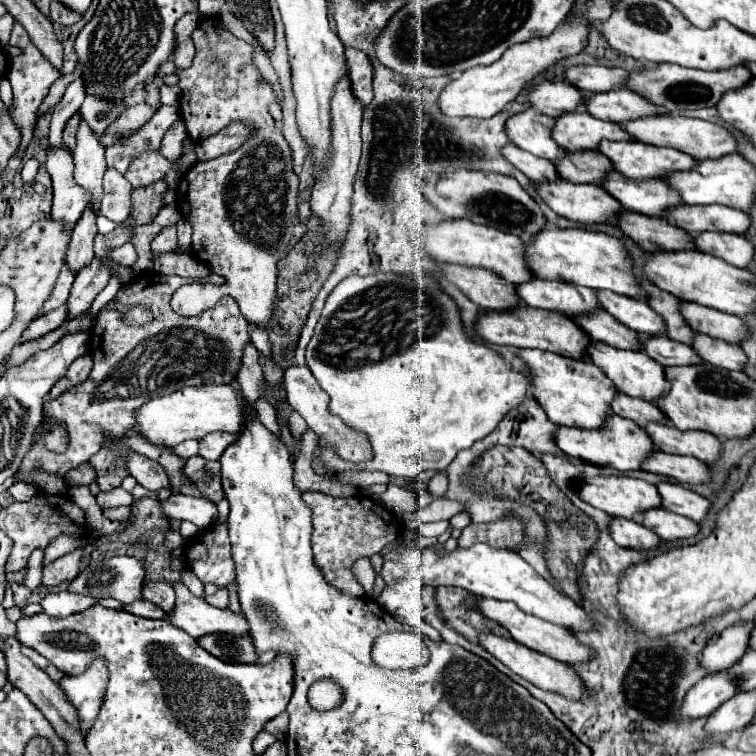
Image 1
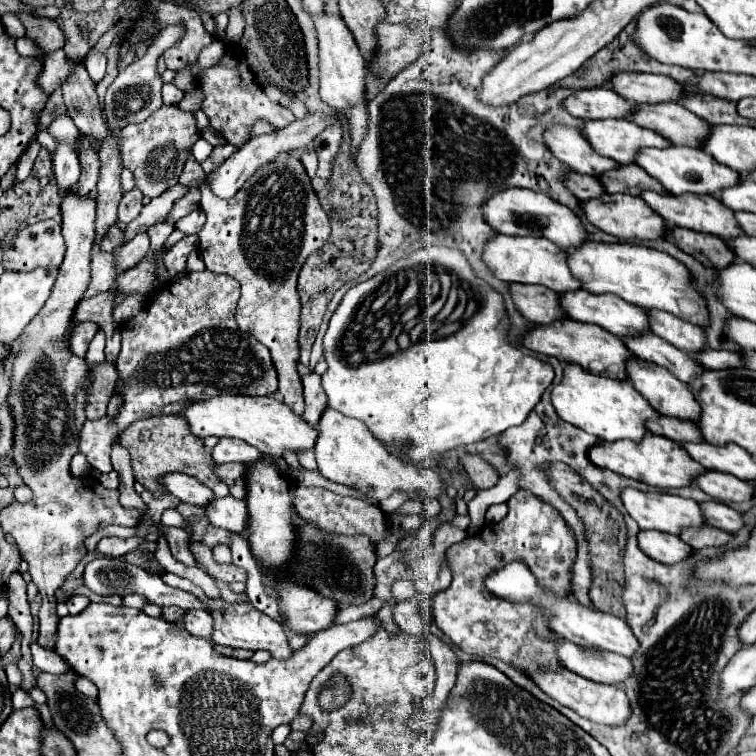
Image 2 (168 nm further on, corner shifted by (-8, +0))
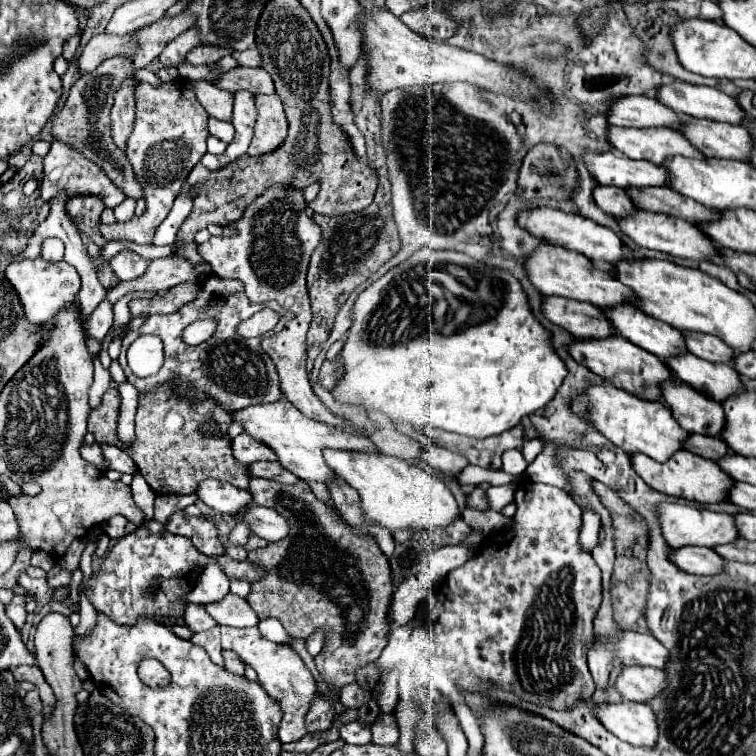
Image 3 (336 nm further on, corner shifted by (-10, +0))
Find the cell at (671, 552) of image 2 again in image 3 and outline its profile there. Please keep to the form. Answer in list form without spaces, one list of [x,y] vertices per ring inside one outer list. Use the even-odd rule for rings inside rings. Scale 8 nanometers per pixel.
[[[684,547],[670,553],[670,559],[686,573],[694,575],[720,575],[724,559],[708,547]]]

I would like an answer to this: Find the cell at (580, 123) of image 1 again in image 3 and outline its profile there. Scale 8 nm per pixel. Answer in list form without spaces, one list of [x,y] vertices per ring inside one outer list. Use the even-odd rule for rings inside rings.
[[[610,127],[610,143],[618,151],[626,153],[630,159],[646,159],[650,163],[662,165],[666,159],[680,155],[688,159],[706,159],[700,149],[696,149],[682,133],[676,129],[628,129]]]

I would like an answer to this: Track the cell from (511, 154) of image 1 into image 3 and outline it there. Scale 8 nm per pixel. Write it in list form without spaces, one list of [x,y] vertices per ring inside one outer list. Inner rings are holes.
[[[598,185],[594,189],[594,201],[600,209],[604,209],[606,213],[614,215],[614,217],[628,217],[634,213],[634,201],[630,199],[626,189],[620,187],[604,187]]]

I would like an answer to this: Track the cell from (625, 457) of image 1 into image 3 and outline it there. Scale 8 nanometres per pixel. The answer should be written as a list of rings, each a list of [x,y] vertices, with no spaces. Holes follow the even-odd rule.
[[[686,449],[678,451],[676,455],[672,455],[666,463],[658,463],[654,459],[650,459],[648,455],[632,455],[632,465],[634,471],[656,491],[666,493],[666,495],[674,495],[674,497],[684,497],[688,501],[696,501],[696,503],[722,503],[728,501],[728,493],[734,485],[734,479],[730,479],[730,475],[726,475],[716,461],[708,461],[702,459],[700,455],[694,455]]]

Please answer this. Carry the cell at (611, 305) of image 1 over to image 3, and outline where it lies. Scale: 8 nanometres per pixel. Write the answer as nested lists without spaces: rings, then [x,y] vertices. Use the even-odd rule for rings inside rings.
[[[684,333],[688,351],[712,361],[712,363],[732,363],[734,359],[734,349],[730,349],[722,339],[714,337],[714,335],[706,335],[706,333]]]

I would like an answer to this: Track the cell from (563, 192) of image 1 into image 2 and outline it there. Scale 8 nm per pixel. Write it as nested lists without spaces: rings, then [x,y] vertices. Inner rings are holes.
[[[604,193],[598,199],[580,201],[580,211],[586,215],[586,219],[594,227],[598,227],[604,233],[610,233],[618,239],[660,239],[660,237],[666,237],[666,231],[668,231],[668,225],[664,223],[664,219],[660,215],[656,215],[640,197],[634,197],[634,195]]]

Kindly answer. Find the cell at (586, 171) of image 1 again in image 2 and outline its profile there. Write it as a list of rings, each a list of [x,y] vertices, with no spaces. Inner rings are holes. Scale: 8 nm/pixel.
[[[636,163],[630,165],[618,165],[612,171],[606,171],[598,177],[606,193],[628,193],[628,195],[640,195],[644,189],[652,189],[658,193],[666,193],[656,179],[648,177],[648,173],[638,167]]]

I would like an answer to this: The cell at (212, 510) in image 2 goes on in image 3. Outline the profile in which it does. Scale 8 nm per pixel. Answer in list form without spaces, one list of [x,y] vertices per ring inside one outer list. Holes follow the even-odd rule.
[[[250,505],[242,515],[236,517],[238,521],[246,521],[252,531],[260,537],[264,537],[266,541],[274,543],[274,541],[282,541],[286,539],[286,535],[290,533],[290,525],[288,521],[278,515],[274,509],[268,507],[258,507],[258,505]]]

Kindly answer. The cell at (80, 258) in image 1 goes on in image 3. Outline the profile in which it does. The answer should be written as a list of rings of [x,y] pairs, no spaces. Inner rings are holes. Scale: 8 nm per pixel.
[[[128,77],[120,83],[118,91],[114,93],[114,107],[112,107],[112,135],[114,143],[126,151],[126,139],[134,127],[134,77]]]

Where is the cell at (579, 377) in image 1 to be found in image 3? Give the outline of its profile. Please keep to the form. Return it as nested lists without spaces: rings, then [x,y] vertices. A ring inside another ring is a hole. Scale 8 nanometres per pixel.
[[[606,381],[602,385],[588,387],[582,395],[574,395],[570,407],[578,415],[588,415],[592,425],[616,447],[624,449],[630,455],[644,453],[660,463],[668,461],[676,451],[680,451],[684,441],[690,437],[690,433],[678,425],[666,403],[638,399],[636,395],[630,395],[628,391],[622,391]]]

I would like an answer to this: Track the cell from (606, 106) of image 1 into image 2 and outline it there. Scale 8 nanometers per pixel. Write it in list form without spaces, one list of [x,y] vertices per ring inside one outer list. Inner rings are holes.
[[[638,103],[628,115],[628,121],[652,129],[674,145],[696,147],[696,139],[704,137],[708,123],[684,109],[678,103]]]

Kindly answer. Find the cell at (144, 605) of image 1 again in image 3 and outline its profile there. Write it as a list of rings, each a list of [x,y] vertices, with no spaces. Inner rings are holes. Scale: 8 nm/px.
[[[188,605],[186,613],[184,613],[184,621],[188,623],[188,627],[196,633],[196,631],[206,631],[216,627],[218,623],[204,611],[202,605]]]

